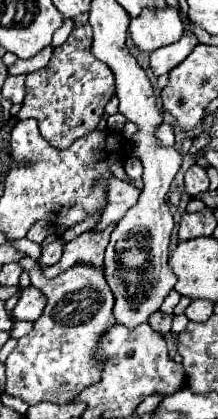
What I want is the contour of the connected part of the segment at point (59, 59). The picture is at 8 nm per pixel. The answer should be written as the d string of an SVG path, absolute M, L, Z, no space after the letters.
M76 26L68 40L62 46L54 48L50 62L42 70L26 76L26 96L18 118L38 120L40 134L50 146L58 150L64 150L74 140L90 134L102 120L104 106L114 94L114 74L104 62L92 56L90 42L90 26Z

